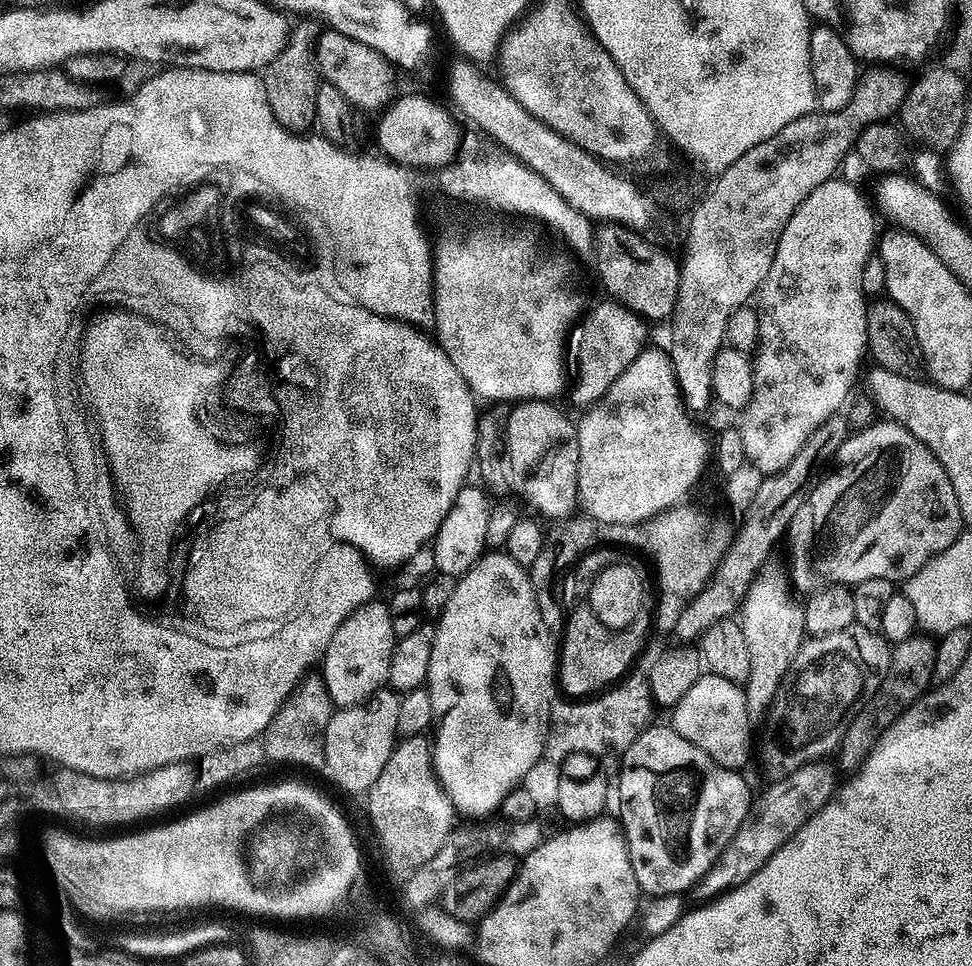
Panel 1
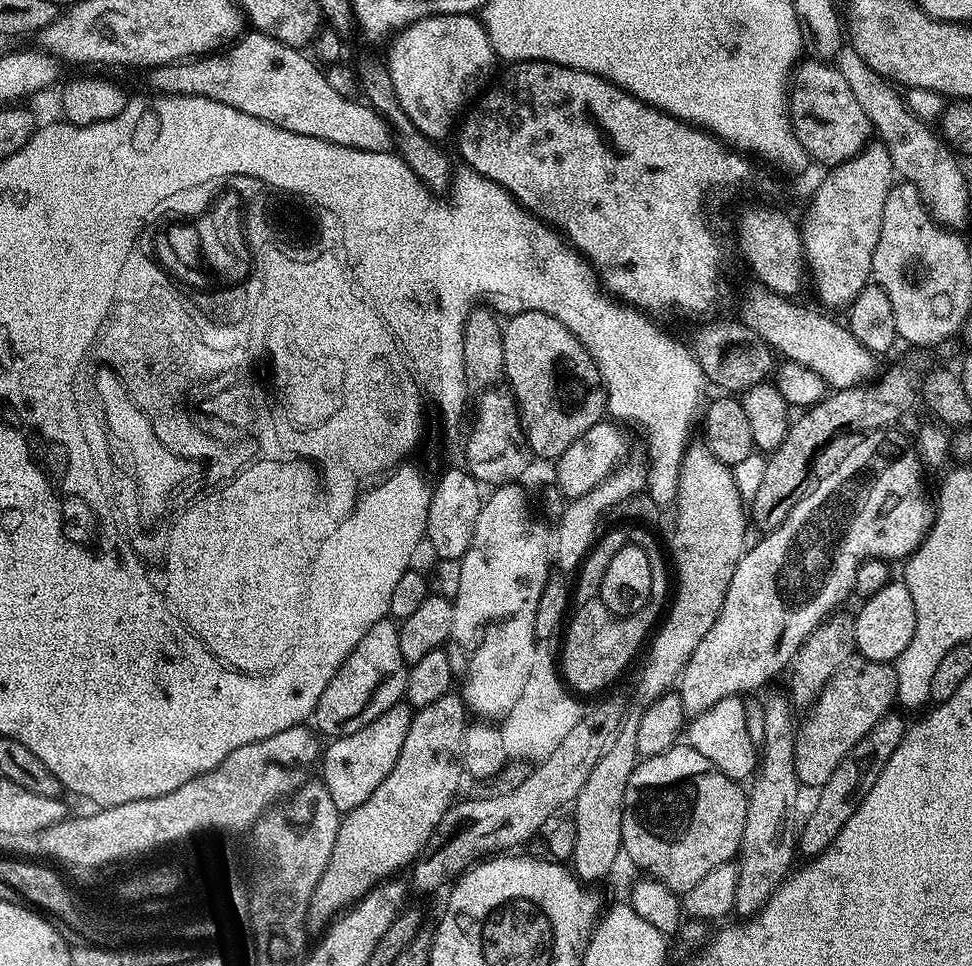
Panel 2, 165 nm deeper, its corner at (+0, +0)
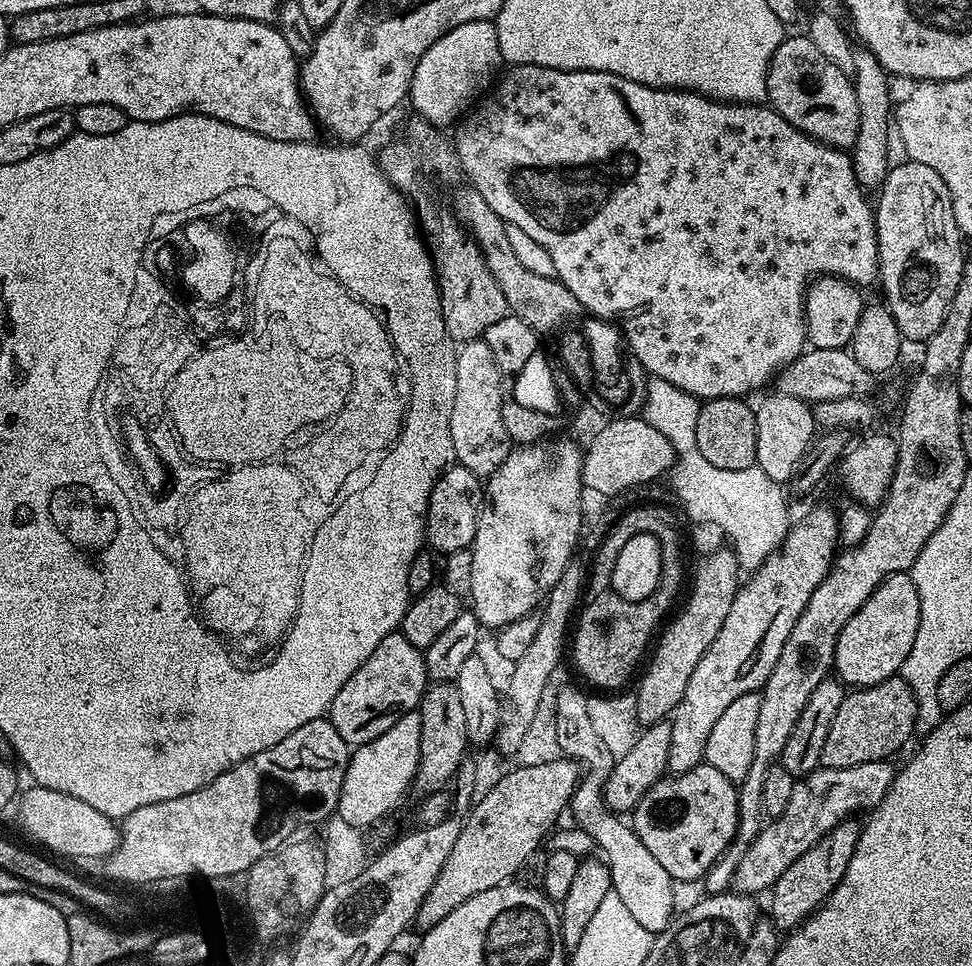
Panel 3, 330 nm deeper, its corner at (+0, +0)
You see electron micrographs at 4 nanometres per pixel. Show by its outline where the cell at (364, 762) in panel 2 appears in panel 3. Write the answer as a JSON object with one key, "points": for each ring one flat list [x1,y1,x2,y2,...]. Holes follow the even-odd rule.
{"points":[[419,711,402,714,402,718,398,718,398,722,390,726,390,730,386,730,386,734,378,734,378,738,370,738,370,742,355,745,348,758,346,776,342,778,342,790,336,803,335,815,361,830,368,830,371,824,378,823,403,798,404,791,413,787,421,750,422,718]]}

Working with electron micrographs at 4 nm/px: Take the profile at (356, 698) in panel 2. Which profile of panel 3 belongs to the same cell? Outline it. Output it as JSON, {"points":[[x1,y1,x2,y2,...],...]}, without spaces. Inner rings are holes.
{"points":[[391,632,378,642,378,650,374,650,374,654,350,674,346,686,334,694,334,702,326,713,327,719,350,746,365,744,370,738,378,738,378,734,386,734,402,714,417,711,429,683,423,651,415,648,403,632]]}

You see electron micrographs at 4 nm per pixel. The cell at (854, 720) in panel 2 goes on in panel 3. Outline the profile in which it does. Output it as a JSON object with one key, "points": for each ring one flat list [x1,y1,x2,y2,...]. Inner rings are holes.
{"points":[[898,674,889,678,889,680,883,680,878,682,874,686,869,688,857,688,849,691,845,695,842,706,838,706,838,714,834,714,834,722,830,726,830,734,826,734,826,746,822,746,822,758,820,759,821,765,826,768,853,768,859,764,865,764,866,762,874,762,875,760,882,760,885,757,895,757,895,752,907,742,908,739,913,739,916,731,916,715,918,714,918,706,916,705,916,699,914,694,910,690,910,686,906,686,906,682]]}

